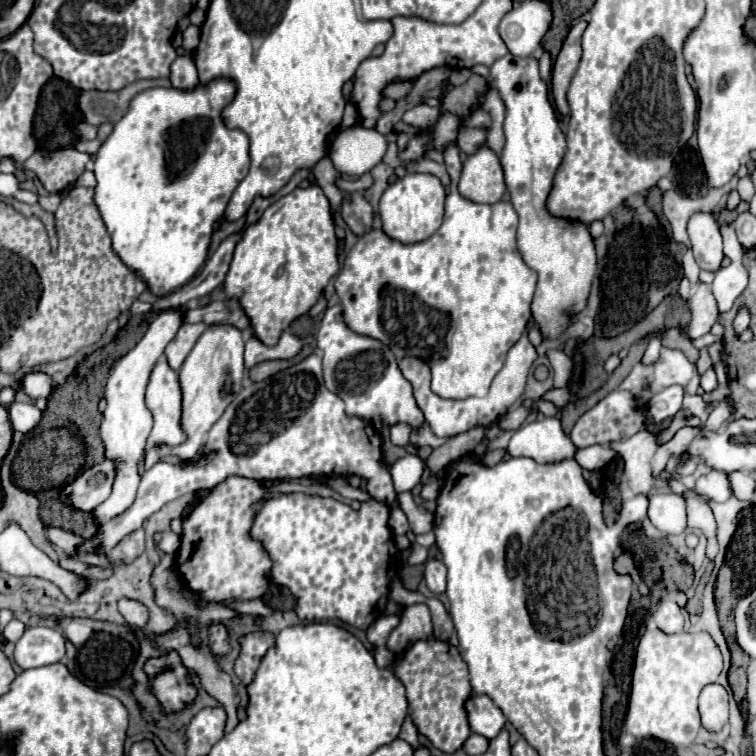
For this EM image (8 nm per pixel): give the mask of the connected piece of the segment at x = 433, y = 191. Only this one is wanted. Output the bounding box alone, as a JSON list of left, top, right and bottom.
[380,173,446,245]

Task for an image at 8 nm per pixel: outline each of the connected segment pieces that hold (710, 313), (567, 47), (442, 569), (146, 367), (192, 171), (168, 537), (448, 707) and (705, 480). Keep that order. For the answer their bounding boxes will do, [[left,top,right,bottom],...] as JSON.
[[686,285,718,339],[552,19,586,115],[424,559,446,593],[94,309,182,525],[94,79,250,297],[154,531,180,553],[394,637,472,753],[696,471,730,501]]

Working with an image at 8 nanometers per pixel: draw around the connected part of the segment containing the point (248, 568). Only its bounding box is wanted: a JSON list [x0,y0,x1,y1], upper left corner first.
[176,477,276,605]

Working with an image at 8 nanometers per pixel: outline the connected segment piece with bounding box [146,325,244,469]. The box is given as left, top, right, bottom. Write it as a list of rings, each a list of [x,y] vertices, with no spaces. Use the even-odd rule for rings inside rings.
[[[210,325],[202,337],[196,341],[194,349],[190,351],[188,359],[184,361],[180,375],[182,385],[182,427],[188,435],[188,441],[184,445],[178,445],[174,449],[166,445],[156,445],[146,455],[146,469],[152,467],[158,459],[178,457],[178,459],[192,459],[198,449],[204,445],[206,435],[210,427],[220,419],[224,409],[236,399],[236,393],[240,393],[240,381],[244,373],[244,339],[242,333],[236,327],[230,325]]]

